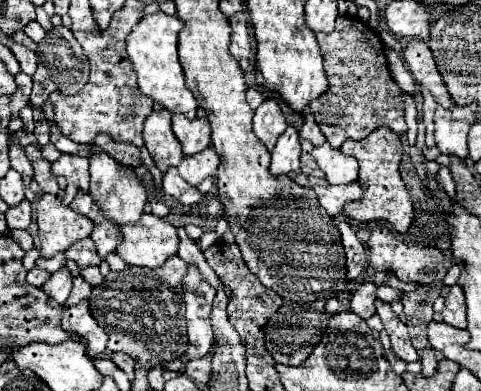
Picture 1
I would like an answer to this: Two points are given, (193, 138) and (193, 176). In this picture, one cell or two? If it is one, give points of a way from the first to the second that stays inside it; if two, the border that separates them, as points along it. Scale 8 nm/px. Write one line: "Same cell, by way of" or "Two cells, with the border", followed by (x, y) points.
Two cells, with the border (184, 156), (191, 156), (191, 154), (196, 154), (197, 152), (201, 152), (201, 150), (204, 150), (205, 148), (212, 146)

